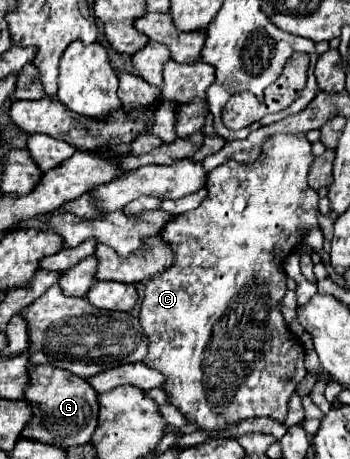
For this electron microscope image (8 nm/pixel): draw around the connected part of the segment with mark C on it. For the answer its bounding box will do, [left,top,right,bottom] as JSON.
[138,134,320,442]

